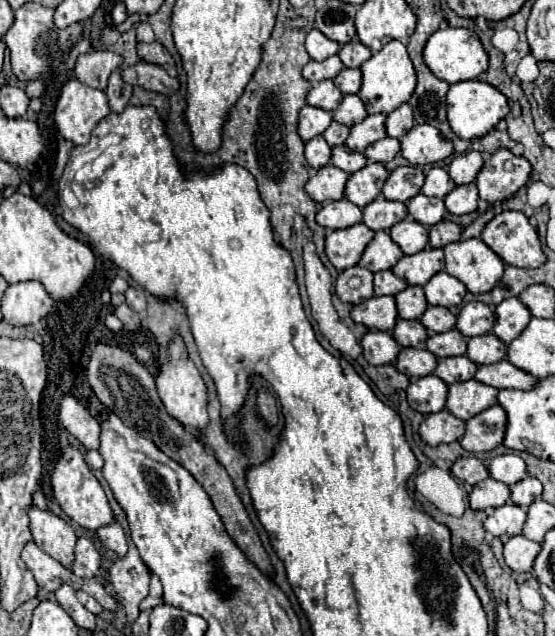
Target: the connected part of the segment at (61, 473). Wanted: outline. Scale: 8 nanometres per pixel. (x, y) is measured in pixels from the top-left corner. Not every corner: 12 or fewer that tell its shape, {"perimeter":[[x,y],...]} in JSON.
{"perimeter":[[77,447],[61,449],[51,487],[69,519],[95,531],[115,521]]}

